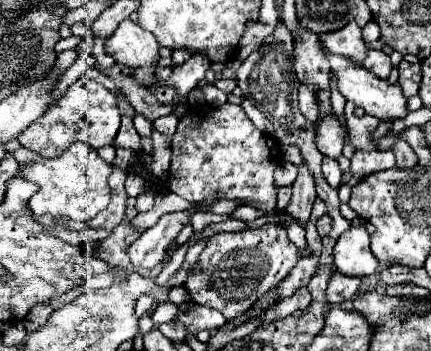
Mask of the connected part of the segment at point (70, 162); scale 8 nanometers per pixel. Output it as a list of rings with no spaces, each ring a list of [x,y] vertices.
[[[73,142],[57,158],[43,158],[41,162],[25,164],[21,168],[21,176],[39,186],[39,192],[35,192],[29,198],[31,212],[37,216],[51,214],[55,223],[68,229],[79,230],[84,225],[85,220],[89,220],[97,212],[105,210],[109,206],[109,200],[111,200],[111,188],[107,184],[107,180],[111,176],[111,164],[107,164],[85,142]]]

